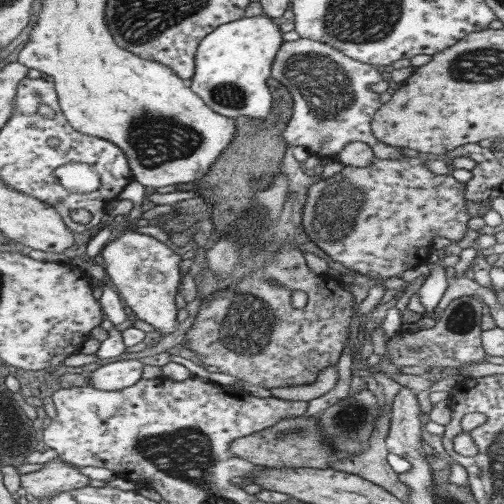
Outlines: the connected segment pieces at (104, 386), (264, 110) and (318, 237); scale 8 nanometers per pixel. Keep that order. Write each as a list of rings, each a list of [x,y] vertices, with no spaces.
[[[139,359],[107,363],[88,374],[89,384],[103,391],[122,390],[142,379],[144,364]]]
[[[266,14],[221,24],[200,42],[195,72],[188,86],[211,110],[222,116],[264,122],[270,116],[273,101],[266,81],[282,43],[278,22]]]
[[[375,156],[372,165],[345,166],[335,176],[319,178],[319,182],[311,184],[302,226],[308,238],[326,251],[332,260],[368,278],[388,282],[389,278],[402,277],[405,270],[427,263],[434,238],[448,238],[451,241],[464,238],[470,220],[465,187],[466,184],[456,181],[451,174],[431,172],[423,156],[402,159],[381,159]]]

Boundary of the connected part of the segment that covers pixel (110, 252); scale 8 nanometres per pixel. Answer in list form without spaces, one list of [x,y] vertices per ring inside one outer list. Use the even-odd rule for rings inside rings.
[[[131,180],[124,190],[118,196],[119,200],[128,200],[132,202],[134,208],[134,214],[132,218],[134,220],[127,220],[127,226],[125,226],[121,236],[117,236],[117,231],[108,243],[102,248],[102,256],[106,262],[106,272],[109,274],[109,278],[114,283],[114,286],[118,289],[121,300],[124,302],[125,306],[131,308],[135,313],[137,318],[144,320],[151,324],[153,328],[156,328],[158,332],[162,332],[162,335],[166,336],[169,334],[174,334],[178,330],[179,321],[178,318],[178,308],[176,307],[176,301],[174,296],[177,293],[179,284],[181,284],[180,269],[179,266],[182,260],[193,258],[196,251],[190,250],[183,255],[175,254],[164,242],[152,237],[148,234],[139,233],[137,230],[131,229],[133,226],[133,221],[141,217],[141,205],[145,197],[145,186],[142,186],[140,182],[136,180]]]

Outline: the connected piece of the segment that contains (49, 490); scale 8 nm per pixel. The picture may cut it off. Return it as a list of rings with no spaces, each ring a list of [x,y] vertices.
[[[56,458],[43,464],[42,469],[23,474],[22,486],[28,494],[40,500],[50,499],[60,491],[71,491],[90,484],[90,478],[74,467]]]

